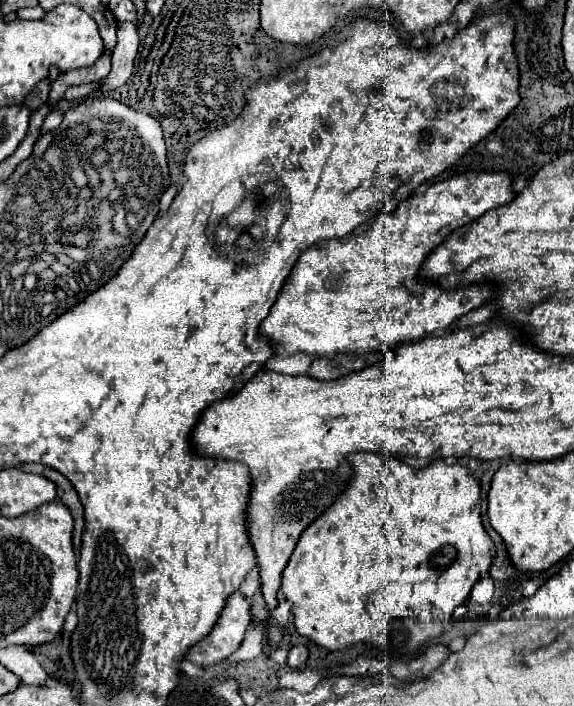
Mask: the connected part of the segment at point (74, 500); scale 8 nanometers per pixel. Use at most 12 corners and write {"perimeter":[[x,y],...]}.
{"perimeter":[[46,468],[48,480],[58,484],[58,498],[74,516],[74,548],[80,548],[84,528],[82,504],[70,480]]}

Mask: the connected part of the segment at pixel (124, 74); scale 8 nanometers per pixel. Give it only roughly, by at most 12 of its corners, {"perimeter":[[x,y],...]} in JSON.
{"perimeter":[[118,24],[102,94],[128,82],[138,52],[136,24]]}

